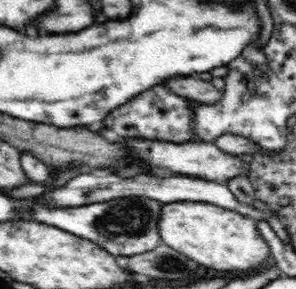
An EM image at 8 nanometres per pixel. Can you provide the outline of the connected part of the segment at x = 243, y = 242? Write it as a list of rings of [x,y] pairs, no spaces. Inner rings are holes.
[[[201,201],[163,203],[159,222],[162,244],[223,272],[251,272],[267,264],[271,249],[257,229],[257,221],[233,209]]]

